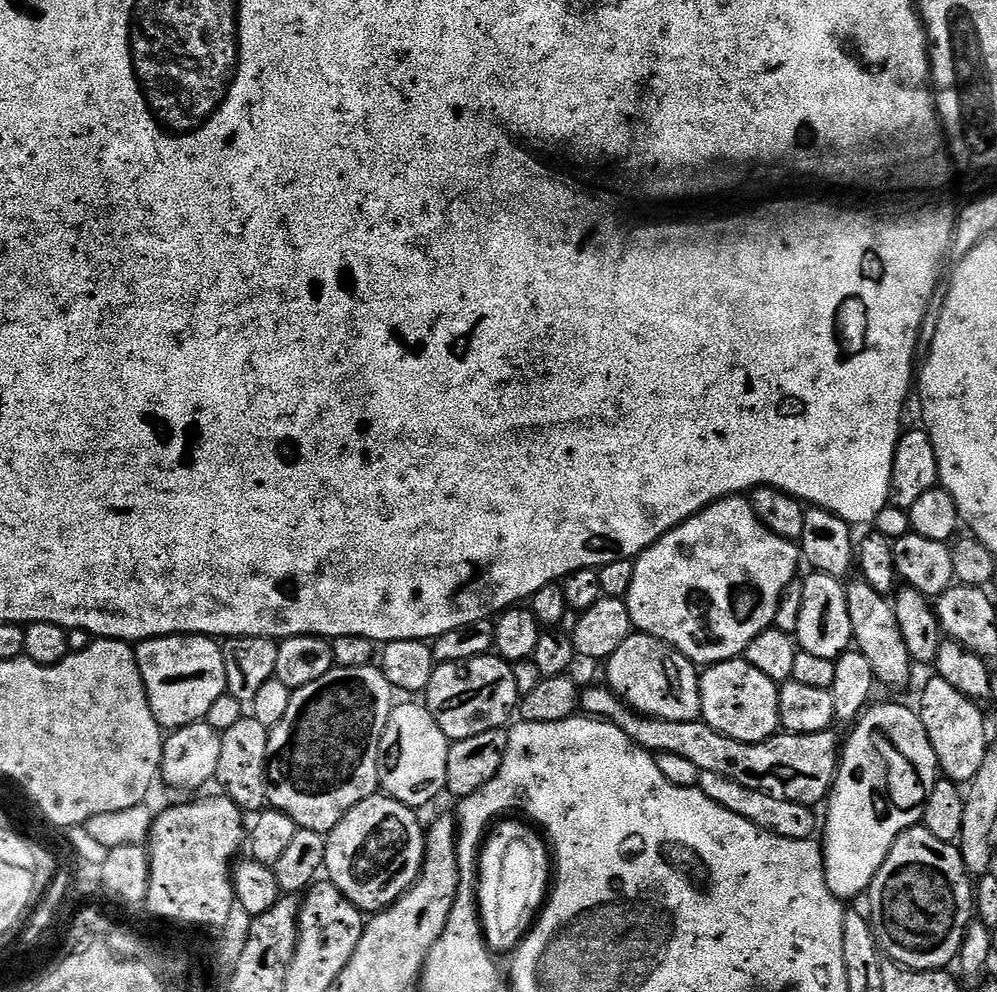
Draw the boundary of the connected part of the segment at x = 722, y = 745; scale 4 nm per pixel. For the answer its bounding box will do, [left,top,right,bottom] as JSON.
[580,687,842,806]

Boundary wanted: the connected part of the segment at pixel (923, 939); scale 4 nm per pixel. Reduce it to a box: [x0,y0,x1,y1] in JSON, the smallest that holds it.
[867,826,974,972]

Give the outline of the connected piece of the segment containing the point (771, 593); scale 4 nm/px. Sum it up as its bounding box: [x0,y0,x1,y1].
[626,494,802,666]

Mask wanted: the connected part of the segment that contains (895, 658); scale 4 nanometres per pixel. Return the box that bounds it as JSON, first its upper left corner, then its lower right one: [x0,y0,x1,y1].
[844,578,914,688]

